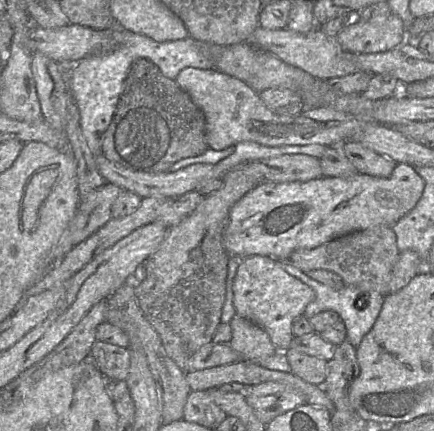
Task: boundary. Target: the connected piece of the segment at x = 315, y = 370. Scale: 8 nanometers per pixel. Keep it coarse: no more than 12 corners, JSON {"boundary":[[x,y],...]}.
{"boundary":[[290,348],[291,373],[324,386],[326,360]]}

